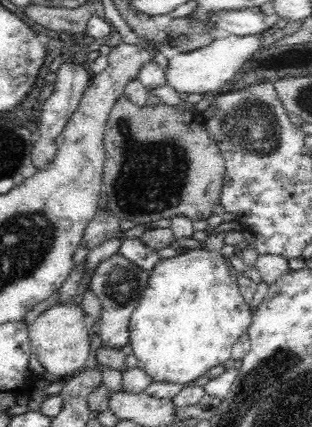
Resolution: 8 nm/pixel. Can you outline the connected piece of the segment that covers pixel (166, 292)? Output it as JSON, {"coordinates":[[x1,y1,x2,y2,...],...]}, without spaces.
{"coordinates":[[205,247,188,249,171,258,161,258,150,270,148,285,129,323,129,345,133,356,139,360,137,366,145,370,153,382,189,386,212,367,232,359,233,345,248,332,254,313,241,295,237,276,238,272,231,266,229,258]]}

